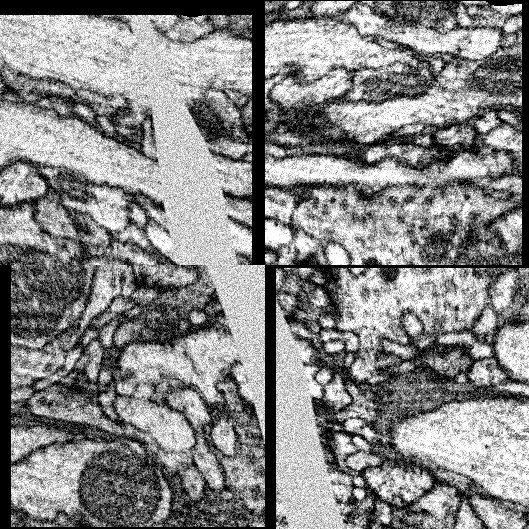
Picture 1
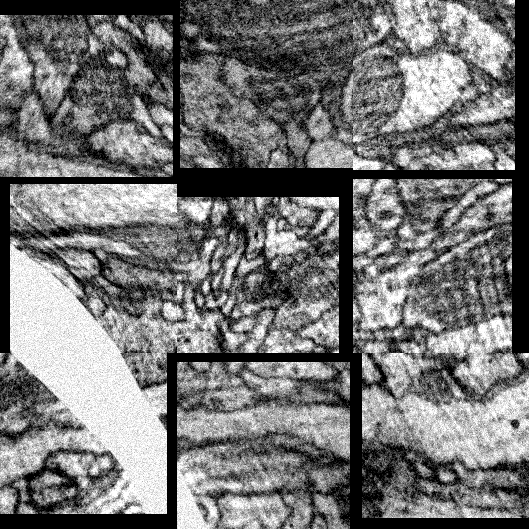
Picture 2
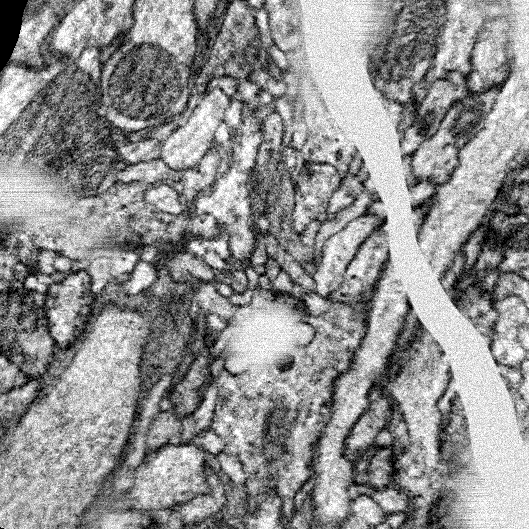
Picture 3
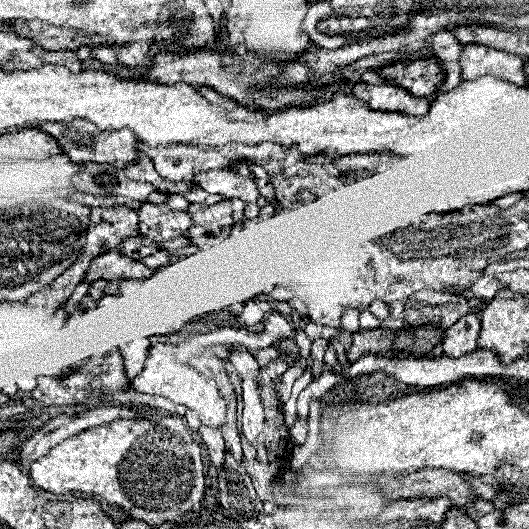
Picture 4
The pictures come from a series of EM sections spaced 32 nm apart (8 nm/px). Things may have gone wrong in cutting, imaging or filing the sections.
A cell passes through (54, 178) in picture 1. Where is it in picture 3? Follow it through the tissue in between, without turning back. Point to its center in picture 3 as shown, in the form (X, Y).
(434, 159)

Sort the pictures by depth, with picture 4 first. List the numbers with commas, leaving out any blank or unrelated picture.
4, 2, 3, 1

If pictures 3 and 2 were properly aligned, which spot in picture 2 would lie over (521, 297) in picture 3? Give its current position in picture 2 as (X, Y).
(293, 517)

